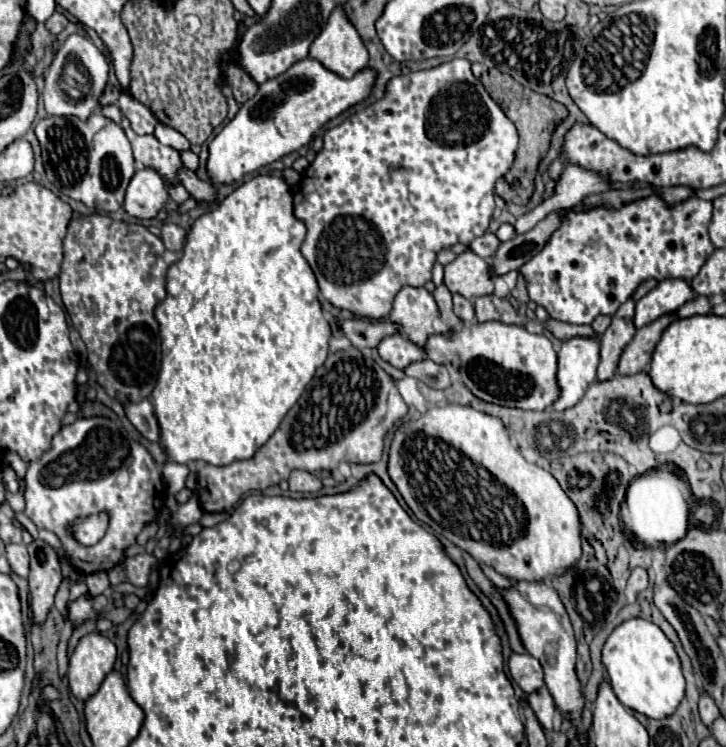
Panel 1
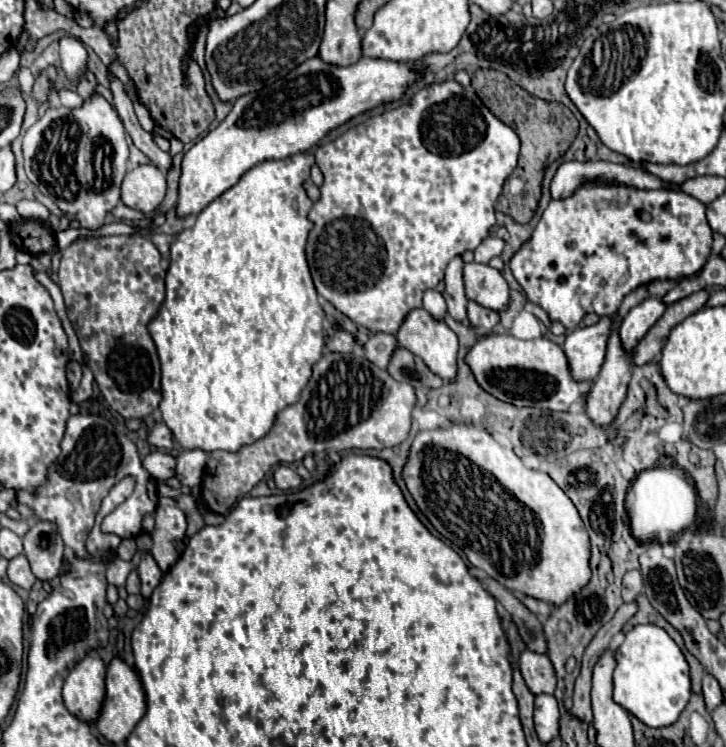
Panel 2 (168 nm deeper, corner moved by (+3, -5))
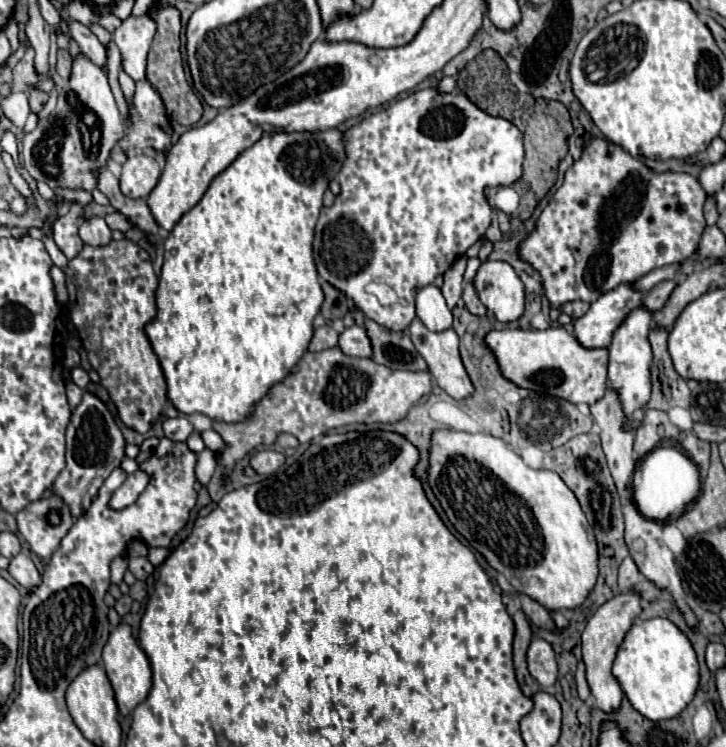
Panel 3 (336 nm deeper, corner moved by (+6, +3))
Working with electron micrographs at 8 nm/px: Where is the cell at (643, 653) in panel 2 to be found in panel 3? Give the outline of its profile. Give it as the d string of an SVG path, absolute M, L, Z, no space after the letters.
M668 618L636 622L630 628L616 656L614 676L618 678L630 704L648 720L678 716L692 702L700 684L700 668L692 642Z

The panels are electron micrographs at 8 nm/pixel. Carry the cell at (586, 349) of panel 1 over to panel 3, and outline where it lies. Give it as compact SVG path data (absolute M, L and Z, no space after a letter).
M618 284L590 304L590 310L574 322L574 336L586 348L606 348L614 330L642 304L644 294L632 284Z

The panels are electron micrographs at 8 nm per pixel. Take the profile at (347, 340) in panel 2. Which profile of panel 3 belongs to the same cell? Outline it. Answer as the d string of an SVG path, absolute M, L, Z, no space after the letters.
M320 326L320 328L314 330L314 336L312 336L308 350L318 352L318 350L334 348L336 344L338 344L338 332L332 326Z

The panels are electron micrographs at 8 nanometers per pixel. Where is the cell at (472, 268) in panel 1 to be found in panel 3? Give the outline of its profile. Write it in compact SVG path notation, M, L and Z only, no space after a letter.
M484 262L478 268L478 274L474 278L474 286L478 288L478 296L482 300L482 304L494 312L498 322L514 322L524 314L524 284L520 280L520 276L516 274L516 270L508 264L508 262Z

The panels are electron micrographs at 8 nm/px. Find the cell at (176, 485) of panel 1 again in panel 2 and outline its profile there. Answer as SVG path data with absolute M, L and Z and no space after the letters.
M151 452L149 456L143 458L143 468L157 478L159 482L167 482L169 478L173 478L177 472L177 462L171 454L167 452Z

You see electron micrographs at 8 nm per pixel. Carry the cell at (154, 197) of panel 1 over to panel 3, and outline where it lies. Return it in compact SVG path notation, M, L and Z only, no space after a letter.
M146 154L128 156L120 176L122 194L130 198L146 198L154 190L160 178L160 172L162 170L152 156L146 156Z

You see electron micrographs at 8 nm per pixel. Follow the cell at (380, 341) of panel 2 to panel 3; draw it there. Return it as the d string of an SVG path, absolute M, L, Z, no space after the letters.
M362 326L346 328L338 338L338 346L346 356L358 356L358 358L370 358L372 356L370 340L368 340L366 330Z

